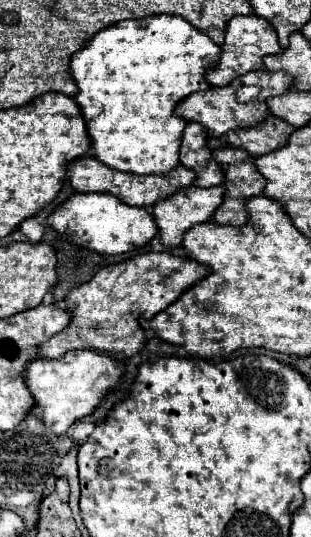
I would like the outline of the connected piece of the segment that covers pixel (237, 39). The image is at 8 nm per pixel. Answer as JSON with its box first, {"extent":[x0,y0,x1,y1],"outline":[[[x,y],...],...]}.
{"extent":[206,16,282,86],"outline":[[[234,16],[226,24],[224,44],[220,48],[222,48],[222,52],[220,52],[218,64],[212,66],[212,68],[206,68],[206,80],[212,86],[226,86],[234,78],[242,76],[242,74],[246,74],[250,70],[262,68],[262,58],[266,54],[282,52],[282,48],[278,46],[278,38],[276,38],[274,28],[270,26],[270,22],[266,18],[258,18],[258,16]]]}

